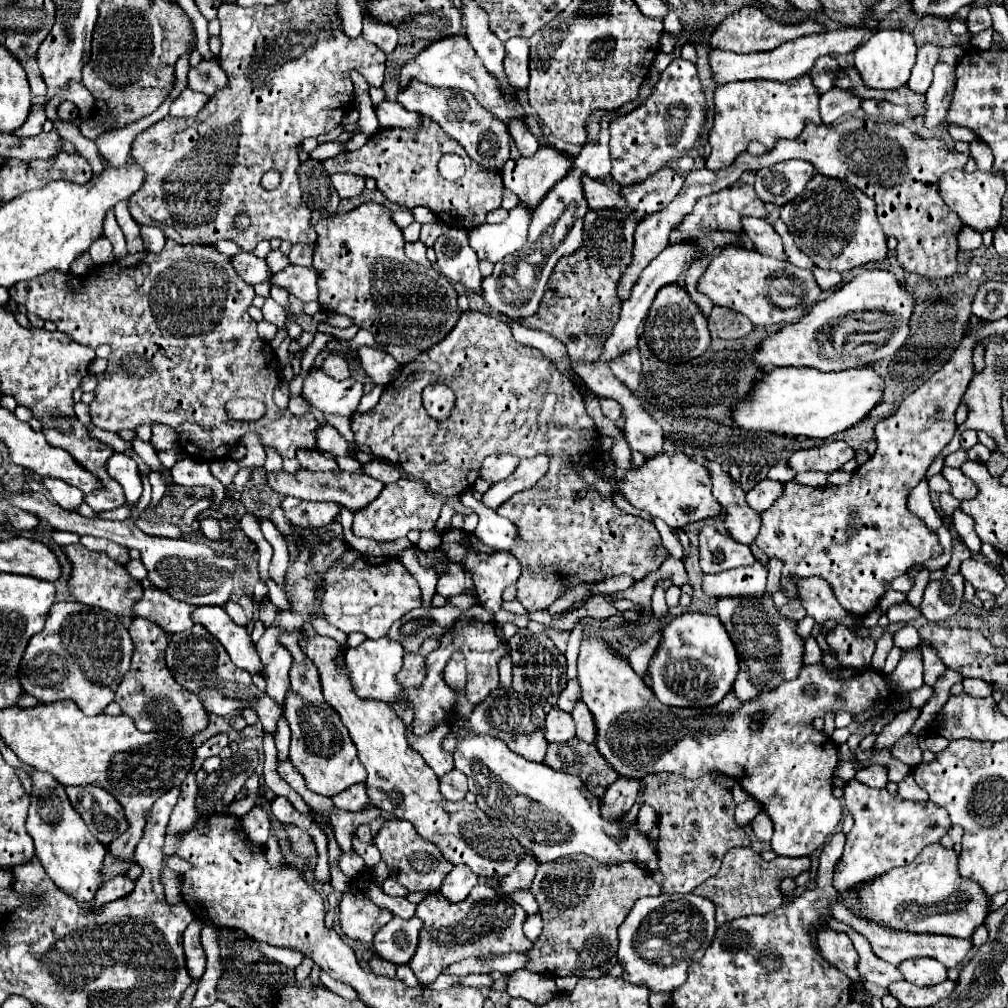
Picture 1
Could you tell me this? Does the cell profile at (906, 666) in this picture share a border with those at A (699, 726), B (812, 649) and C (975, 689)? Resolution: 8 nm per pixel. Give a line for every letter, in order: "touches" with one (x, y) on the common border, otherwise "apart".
A: touches (892, 683)
B: apart
C: apart

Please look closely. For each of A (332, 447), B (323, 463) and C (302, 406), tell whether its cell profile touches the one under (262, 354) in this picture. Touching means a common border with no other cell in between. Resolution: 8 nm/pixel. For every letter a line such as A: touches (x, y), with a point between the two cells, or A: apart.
A: touches (317, 437)
B: touches (305, 449)
C: touches (295, 414)

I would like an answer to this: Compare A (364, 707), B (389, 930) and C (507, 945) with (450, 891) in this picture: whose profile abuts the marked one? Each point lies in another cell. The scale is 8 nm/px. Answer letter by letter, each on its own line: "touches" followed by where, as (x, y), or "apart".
A: touches (470, 868)
B: apart
C: touches (462, 899)

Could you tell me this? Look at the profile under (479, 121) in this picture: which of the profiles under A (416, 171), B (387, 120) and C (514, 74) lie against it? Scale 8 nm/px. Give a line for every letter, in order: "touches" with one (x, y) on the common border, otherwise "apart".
A: touches (460, 144)
B: touches (409, 109)
C: apart

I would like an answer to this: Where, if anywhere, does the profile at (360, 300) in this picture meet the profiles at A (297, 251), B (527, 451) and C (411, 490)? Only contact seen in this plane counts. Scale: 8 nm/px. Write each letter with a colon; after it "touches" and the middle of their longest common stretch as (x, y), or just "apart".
A: touches (313, 252)
B: touches (446, 335)
C: apart

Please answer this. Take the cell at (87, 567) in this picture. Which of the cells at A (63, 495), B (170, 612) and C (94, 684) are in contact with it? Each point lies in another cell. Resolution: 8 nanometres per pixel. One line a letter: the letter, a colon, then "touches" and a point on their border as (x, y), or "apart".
A: apart
B: touches (140, 599)
C: touches (97, 607)

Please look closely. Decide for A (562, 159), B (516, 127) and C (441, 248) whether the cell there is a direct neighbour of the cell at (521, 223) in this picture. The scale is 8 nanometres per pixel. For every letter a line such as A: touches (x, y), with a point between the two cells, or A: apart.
A: touches (525, 205)
B: apart
C: touches (472, 247)

